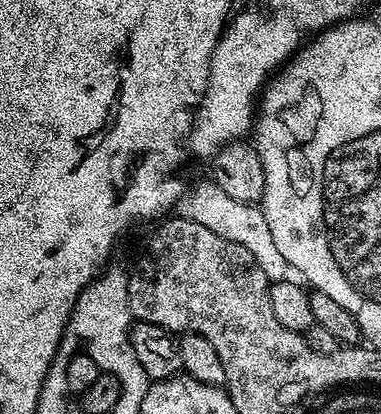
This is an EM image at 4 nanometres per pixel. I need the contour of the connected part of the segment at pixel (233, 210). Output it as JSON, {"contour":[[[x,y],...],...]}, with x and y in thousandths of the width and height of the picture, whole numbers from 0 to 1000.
{"contour":[[[554,432],[525,437],[491,459],[478,486],[480,522],[509,529],[509,539],[530,539],[530,548],[551,548],[562,568],[583,577],[604,577],[604,587],[625,587],[625,597],[646,597],[656,616],[667,616],[667,635],[688,645],[706,681],[753,679],[769,667],[769,650],[751,626],[740,626],[730,597],[719,589],[719,568],[709,568],[709,548],[693,527],[690,502],[680,493],[646,495],[625,490],[625,481],[604,481],[583,452],[572,452]]]}

